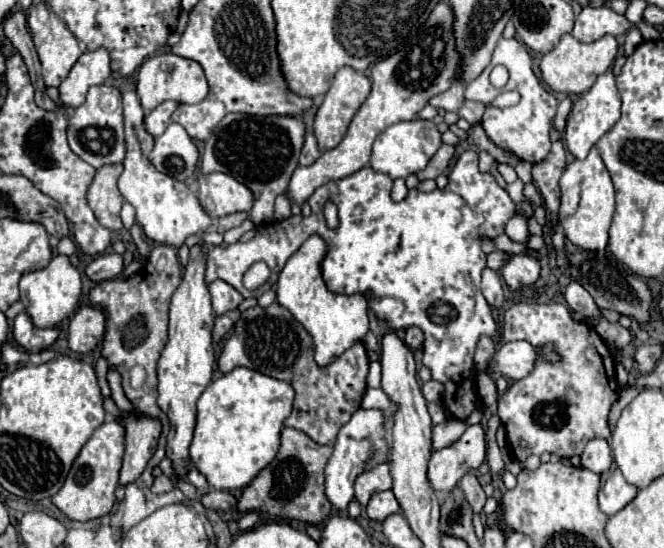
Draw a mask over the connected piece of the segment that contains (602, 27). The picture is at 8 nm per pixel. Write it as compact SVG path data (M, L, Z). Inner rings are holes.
M584 7L576 17L572 35L582 43L592 43L604 35L622 35L634 25L608 7Z

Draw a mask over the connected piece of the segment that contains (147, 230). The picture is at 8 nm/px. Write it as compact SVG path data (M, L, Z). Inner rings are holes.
M126 91L122 95L124 101L124 125L126 125L126 159L124 171L118 179L118 189L124 199L136 209L136 221L140 223L144 235L158 245L180 247L188 235L206 233L210 227L210 217L200 207L198 199L190 193L190 189L176 179L170 179L164 173L158 173L156 167L148 161L148 153L154 147L154 137L146 131L144 119L146 113L140 105L140 99L134 91Z

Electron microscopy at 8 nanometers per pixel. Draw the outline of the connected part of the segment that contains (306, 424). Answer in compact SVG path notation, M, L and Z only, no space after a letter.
M272 303L270 307L256 305L246 309L236 321L234 333L224 343L218 359L218 369L222 373L232 371L234 367L248 367L268 377L288 381L296 391L296 399L294 409L284 425L306 433L318 445L334 445L338 429L362 403L362 395L366 391L368 355L364 345L358 341L334 363L320 367L314 361L314 339L310 333L294 319L286 307Z

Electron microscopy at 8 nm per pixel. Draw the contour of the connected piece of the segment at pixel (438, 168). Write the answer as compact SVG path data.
M442 145L442 147L438 149L438 153L430 159L428 167L426 167L424 171L418 171L416 177L418 177L420 181L424 181L424 179L436 179L438 175L442 175L442 173L448 171L452 157L454 157L454 147Z

